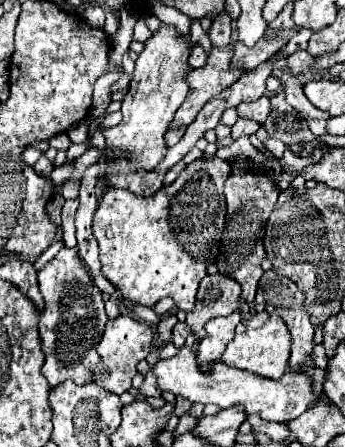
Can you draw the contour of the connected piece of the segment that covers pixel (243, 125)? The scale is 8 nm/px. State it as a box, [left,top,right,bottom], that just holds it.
[232,119,260,139]

